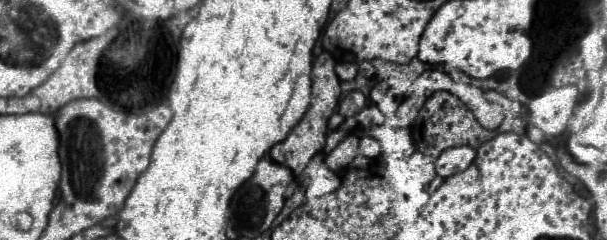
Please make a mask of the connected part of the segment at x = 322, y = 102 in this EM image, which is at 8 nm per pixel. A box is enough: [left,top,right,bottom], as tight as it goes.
[270,51,340,175]

